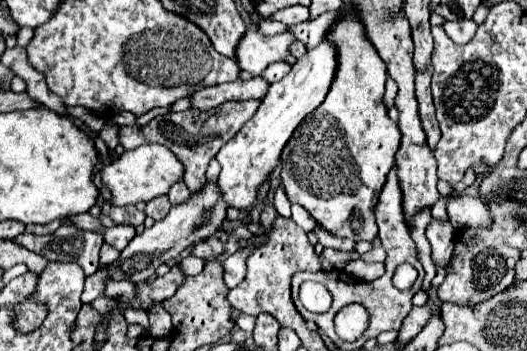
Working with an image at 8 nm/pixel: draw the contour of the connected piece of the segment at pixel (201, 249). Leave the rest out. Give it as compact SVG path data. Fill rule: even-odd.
M209 237L207 241L201 241L201 243L195 245L193 251L191 251L191 255L201 257L201 259L205 259L205 261L217 259L217 257L221 257L223 253L225 253L225 243L221 243L217 237Z

